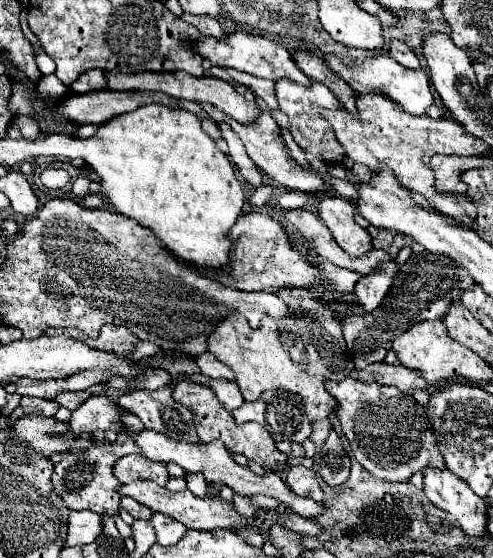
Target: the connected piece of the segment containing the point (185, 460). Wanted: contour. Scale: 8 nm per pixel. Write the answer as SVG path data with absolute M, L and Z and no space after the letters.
M140 431L140 433L130 433L134 437L134 441L138 441L138 447L142 449L142 455L152 459L152 461L162 461L162 463L168 463L168 461L174 461L178 463L186 473L202 473L206 477L208 483L224 483L228 485L234 493L238 495L256 495L256 493L262 493L266 497L274 497L278 499L280 503L284 503L286 507L290 507L296 515L304 517L304 519L314 519L318 515L324 513L324 505L322 503L316 503L312 501L310 497L300 497L296 493L292 493L292 489L280 479L280 475L276 473L266 473L266 475L256 475L252 473L248 467L242 467L238 465L228 449L222 445L222 441L212 441L212 443L198 443L198 445L190 445L188 441L170 441L170 437L166 435L160 435L160 433L154 433L154 431Z

